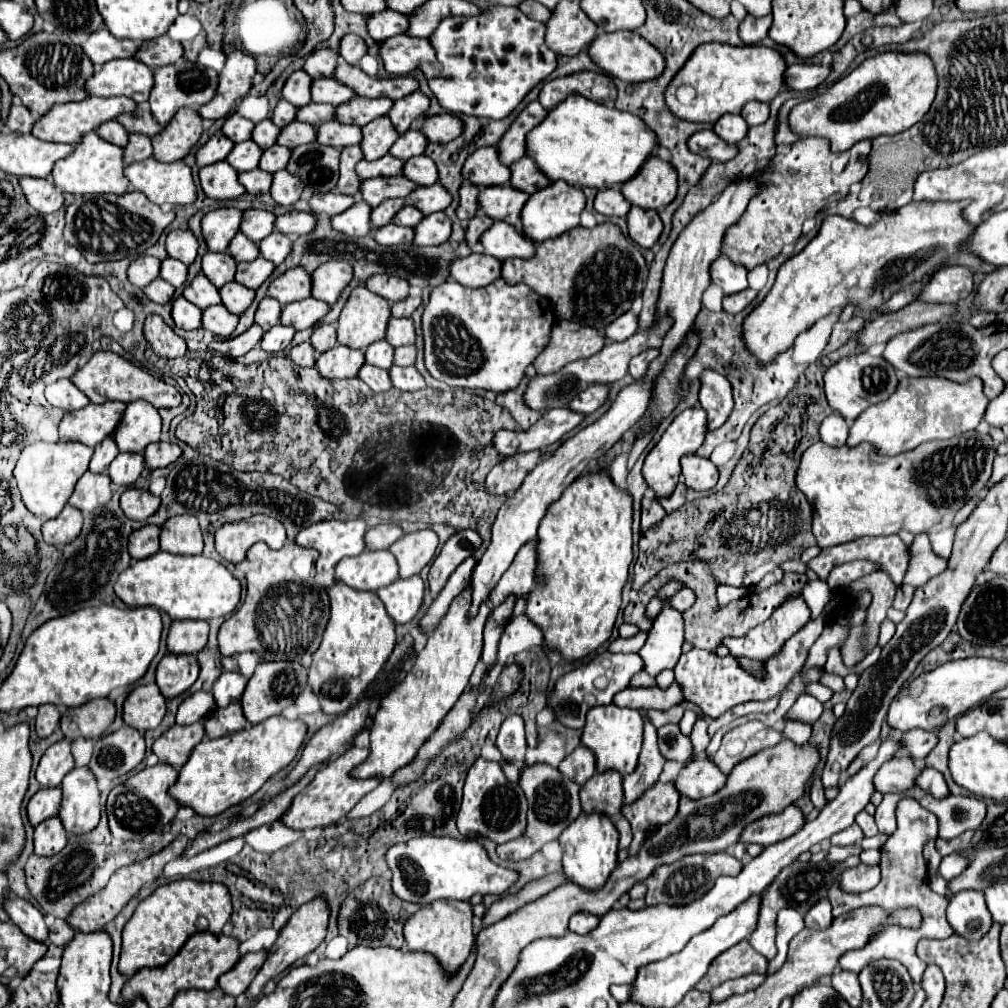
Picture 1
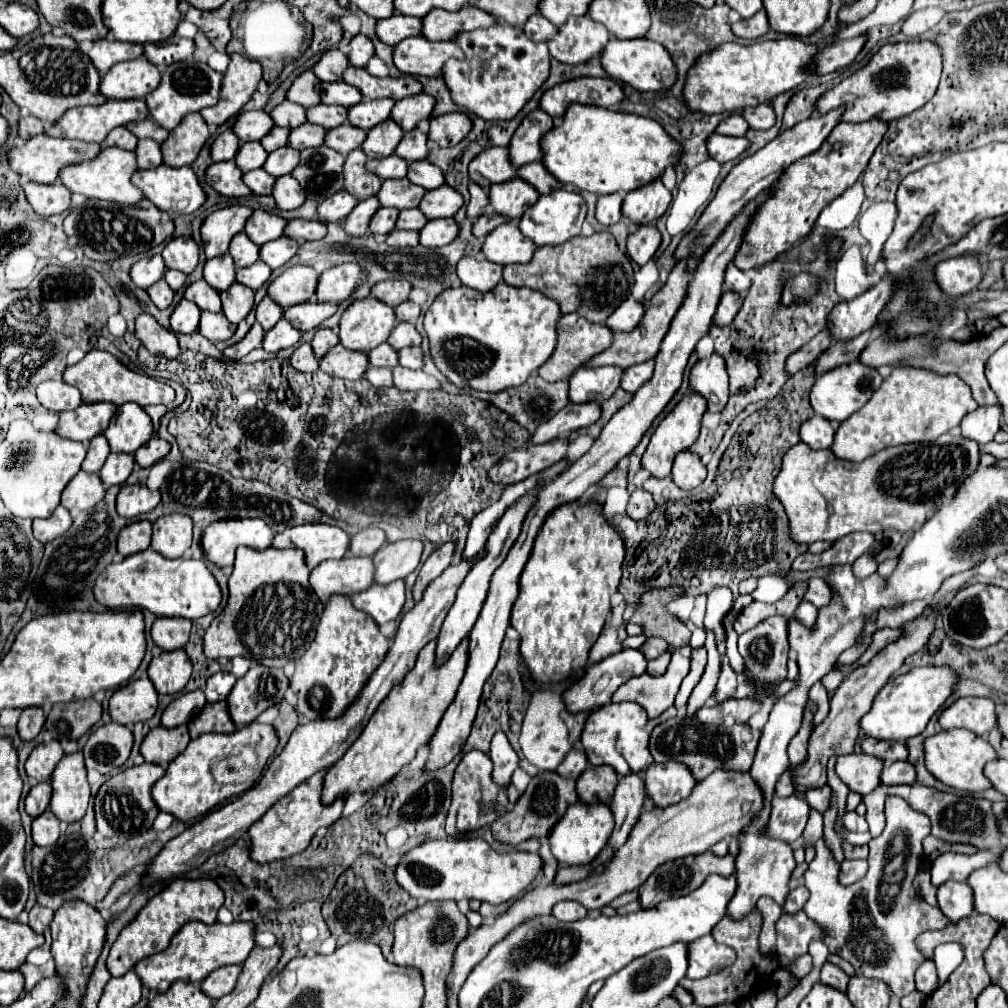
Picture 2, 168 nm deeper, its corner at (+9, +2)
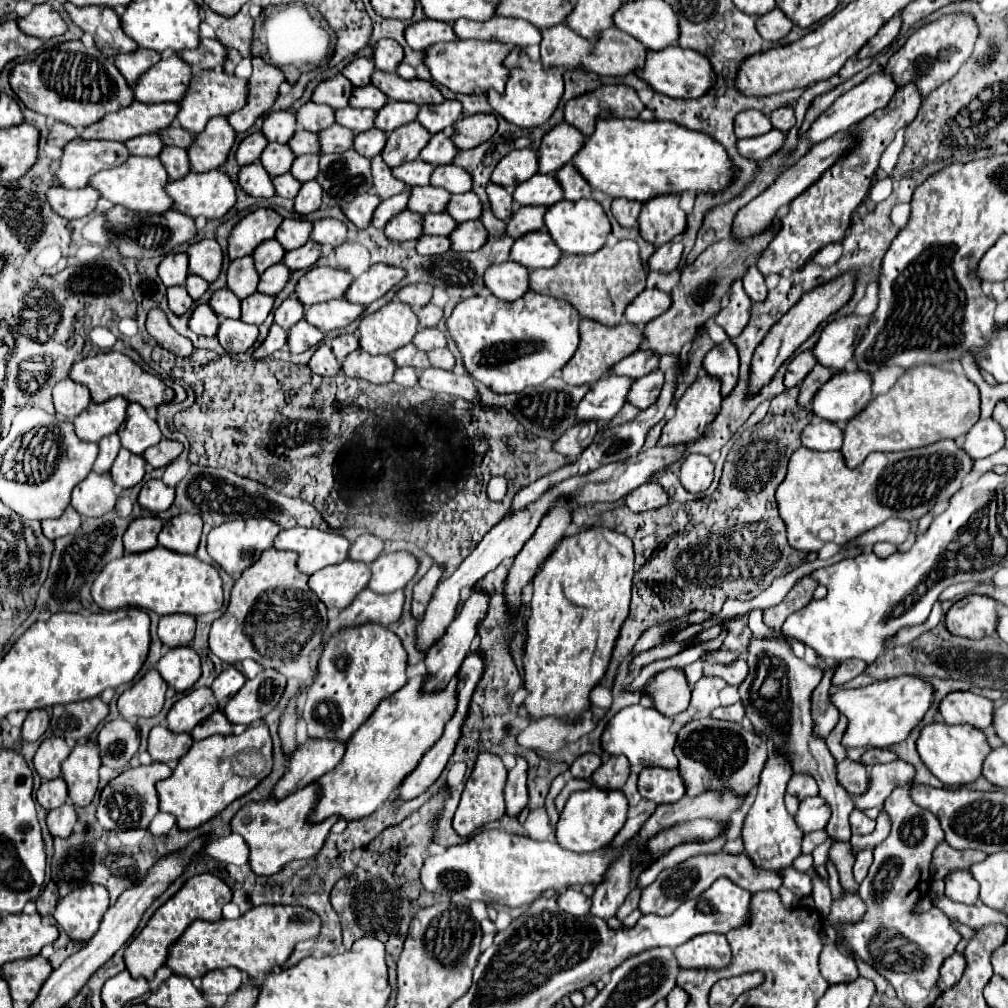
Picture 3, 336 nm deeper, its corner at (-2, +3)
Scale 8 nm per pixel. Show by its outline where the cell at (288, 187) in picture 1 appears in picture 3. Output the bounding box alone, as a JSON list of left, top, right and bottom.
[295,180,323,214]

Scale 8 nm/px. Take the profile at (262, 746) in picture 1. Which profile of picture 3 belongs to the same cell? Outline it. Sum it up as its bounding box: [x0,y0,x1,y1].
[157,724,271,830]

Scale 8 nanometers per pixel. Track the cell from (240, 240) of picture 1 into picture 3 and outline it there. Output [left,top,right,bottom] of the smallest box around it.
[253,240,285,274]

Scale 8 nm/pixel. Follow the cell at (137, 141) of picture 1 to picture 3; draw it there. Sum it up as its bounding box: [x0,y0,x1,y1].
[159,146,191,180]

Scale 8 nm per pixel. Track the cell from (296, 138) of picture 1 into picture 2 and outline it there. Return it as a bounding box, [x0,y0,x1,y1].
[288,123,326,149]

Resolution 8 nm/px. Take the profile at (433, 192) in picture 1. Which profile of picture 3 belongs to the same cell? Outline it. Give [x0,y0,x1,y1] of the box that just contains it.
[447,192,483,224]

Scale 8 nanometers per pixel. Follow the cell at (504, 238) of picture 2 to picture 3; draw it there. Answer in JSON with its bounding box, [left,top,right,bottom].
[511,230,563,270]

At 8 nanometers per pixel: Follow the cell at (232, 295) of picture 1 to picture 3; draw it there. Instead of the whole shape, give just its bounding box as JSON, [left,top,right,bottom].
[241,292,275,326]

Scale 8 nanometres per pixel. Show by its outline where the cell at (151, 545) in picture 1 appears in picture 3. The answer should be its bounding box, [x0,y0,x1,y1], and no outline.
[123,516,163,552]

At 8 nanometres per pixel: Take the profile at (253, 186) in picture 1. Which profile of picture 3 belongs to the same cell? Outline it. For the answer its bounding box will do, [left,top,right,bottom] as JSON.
[273,174,301,198]

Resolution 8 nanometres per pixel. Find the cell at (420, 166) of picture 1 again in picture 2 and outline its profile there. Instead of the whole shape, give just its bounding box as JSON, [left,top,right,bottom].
[406,159,444,189]

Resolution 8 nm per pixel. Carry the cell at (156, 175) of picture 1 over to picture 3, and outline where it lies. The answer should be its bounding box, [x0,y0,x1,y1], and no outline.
[165,170,237,220]

